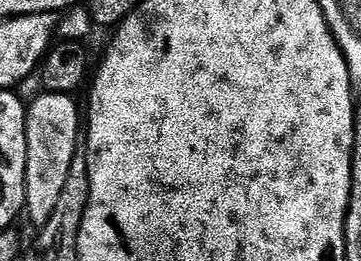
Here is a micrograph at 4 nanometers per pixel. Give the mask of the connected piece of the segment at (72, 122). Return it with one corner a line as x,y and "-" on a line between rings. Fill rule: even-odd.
43,92
32,104
26,105
27,110
27,165
25,166
25,212
31,215
35,226
41,226
51,217
53,206
65,190
65,182
71,173
75,161
75,143
81,140
81,108
74,104
70,95
61,92

